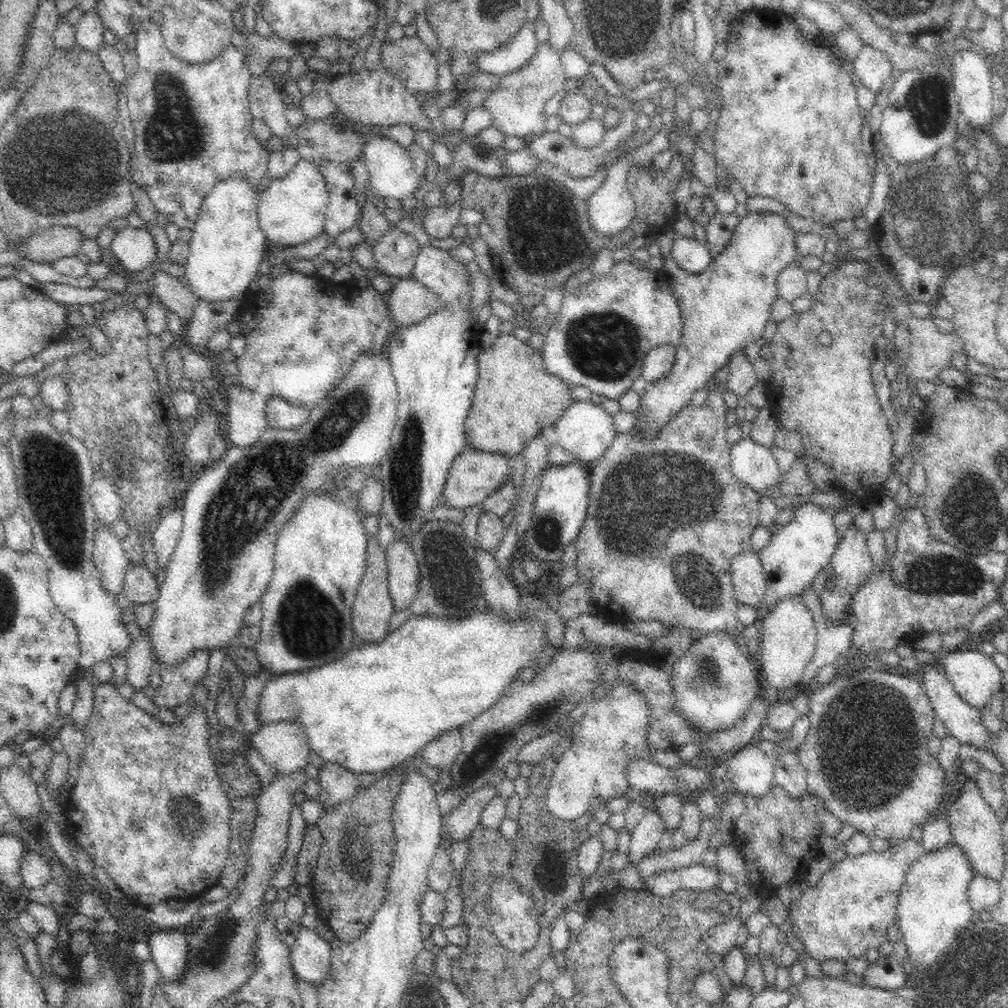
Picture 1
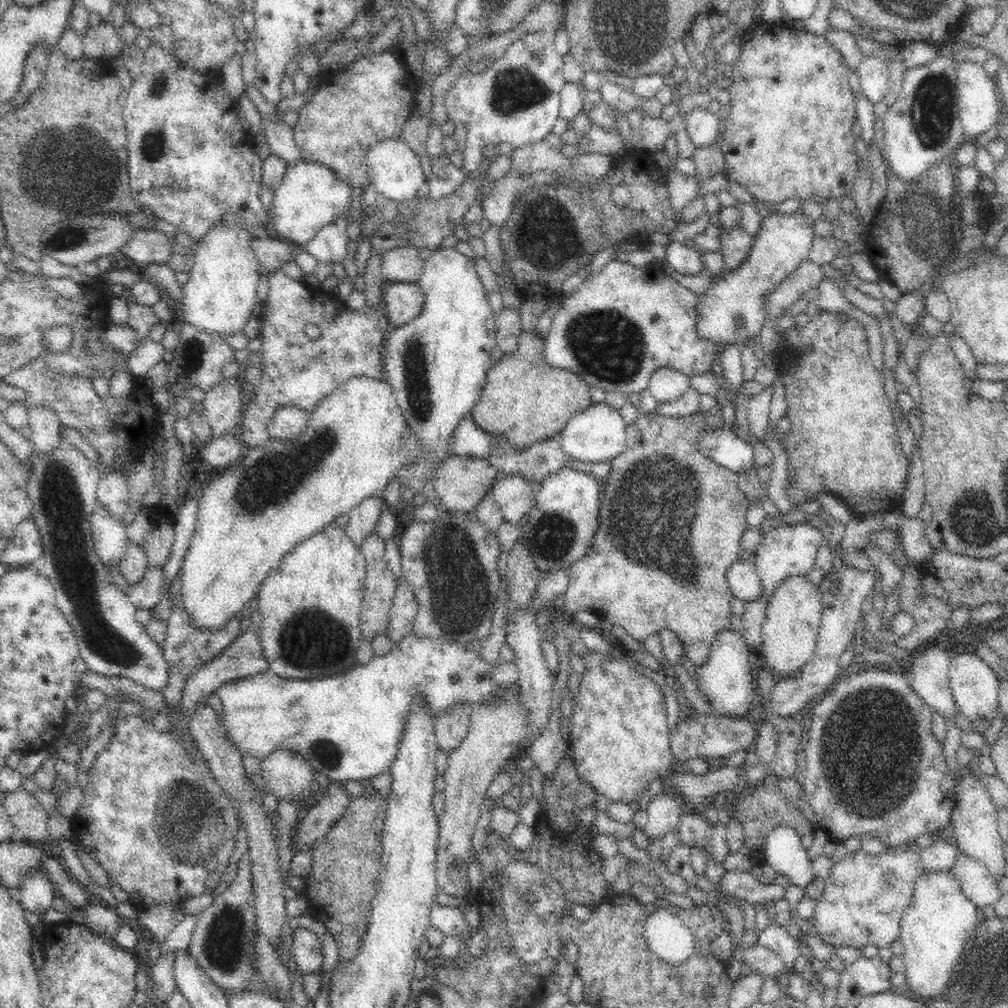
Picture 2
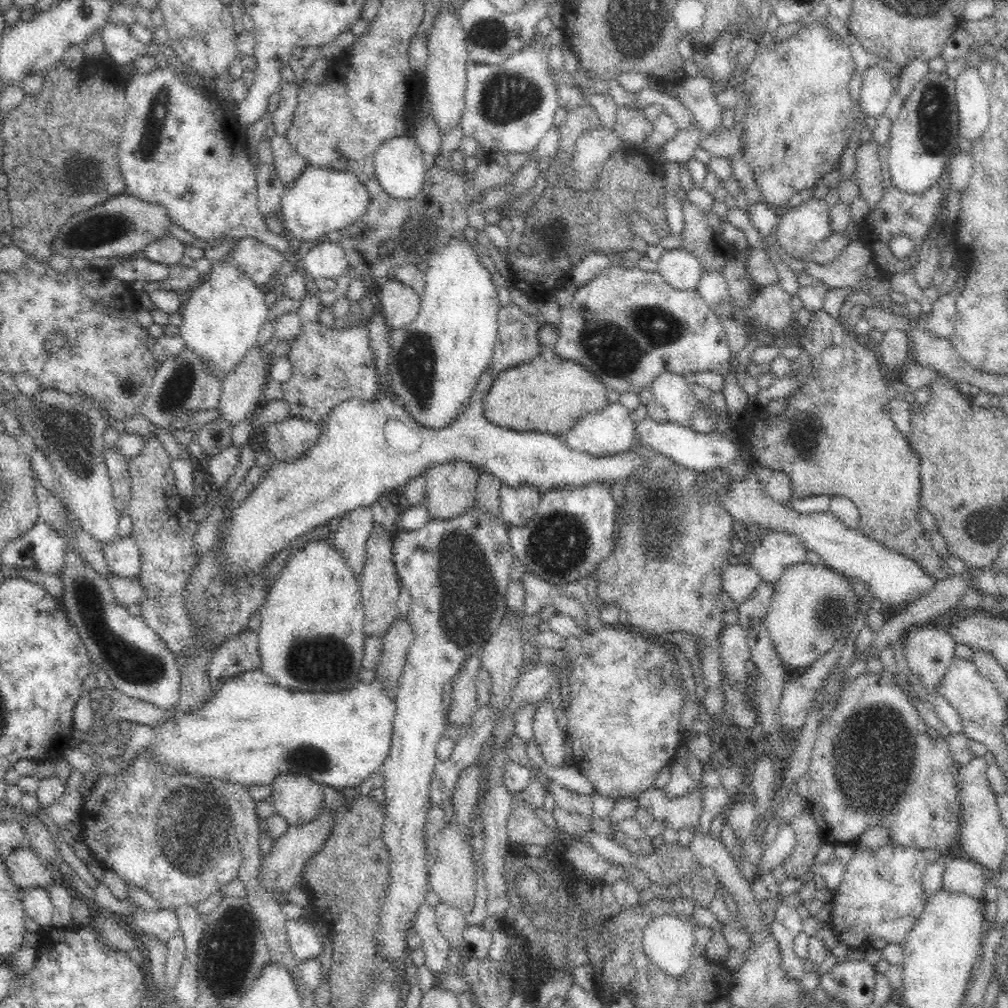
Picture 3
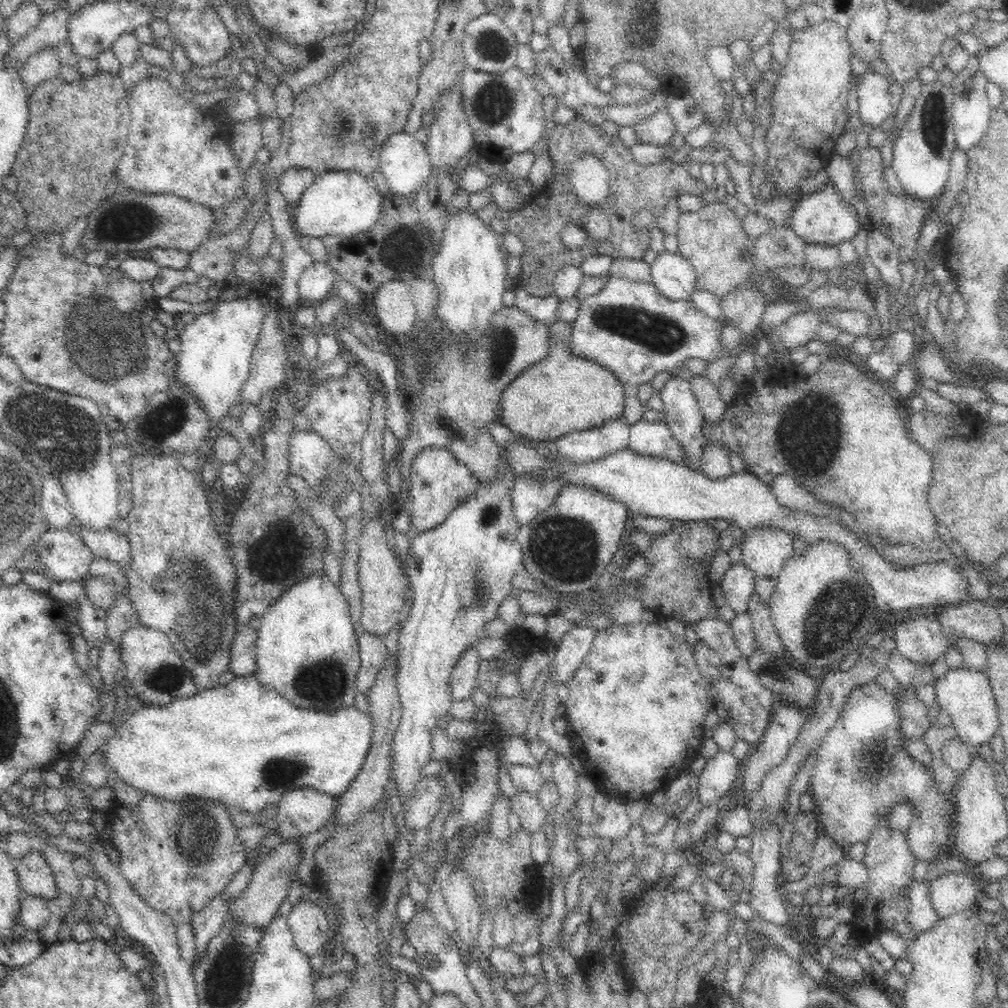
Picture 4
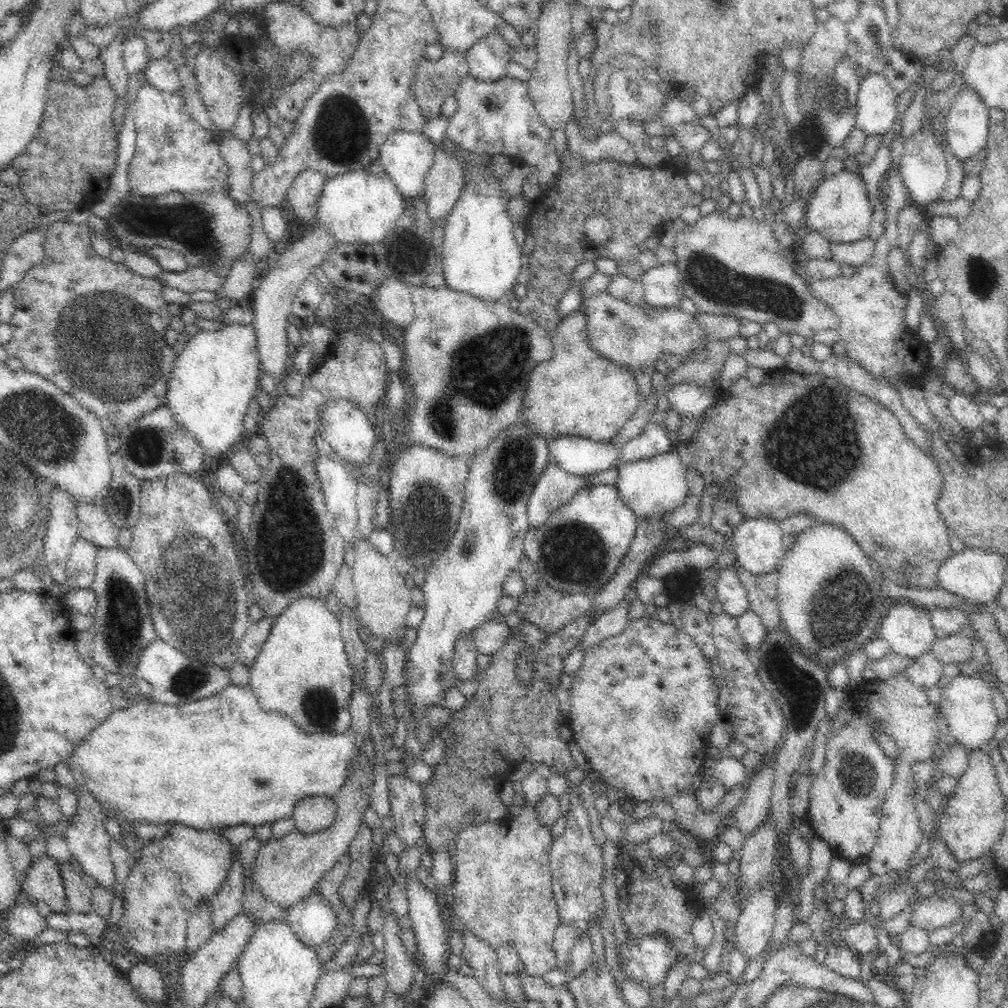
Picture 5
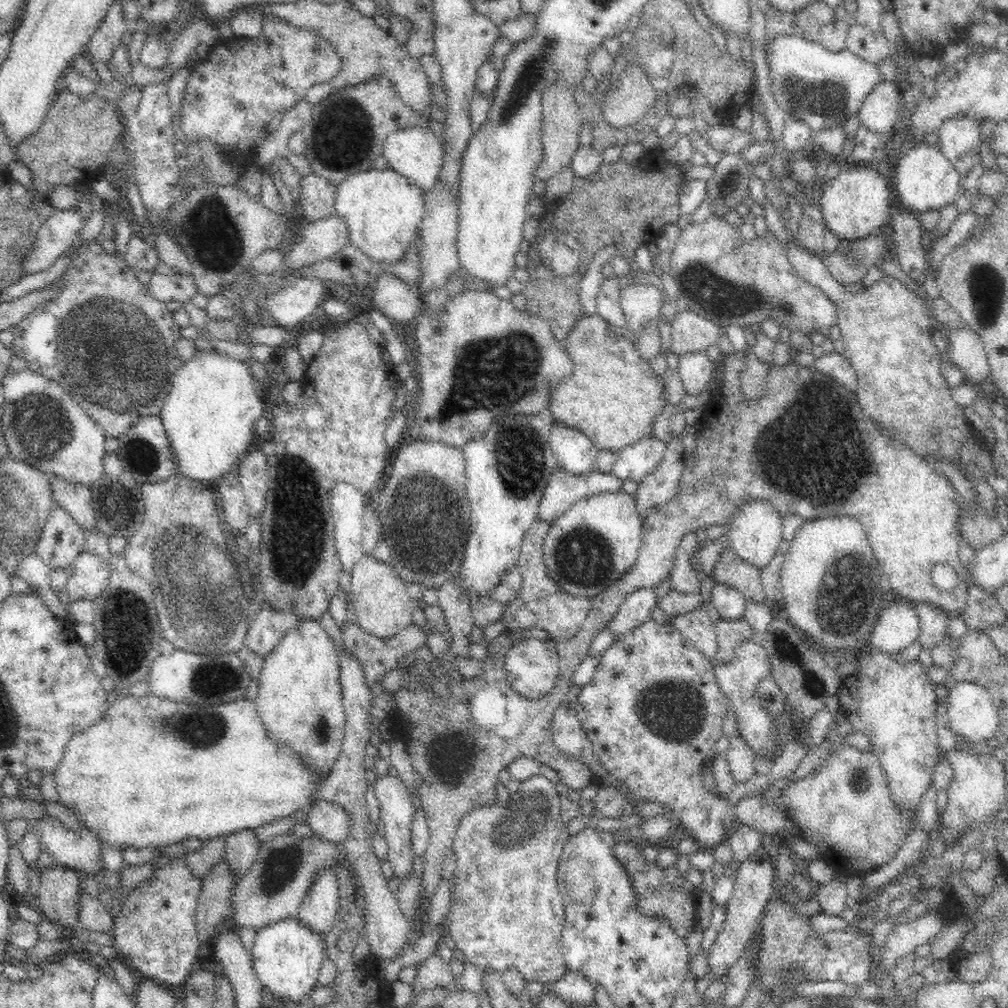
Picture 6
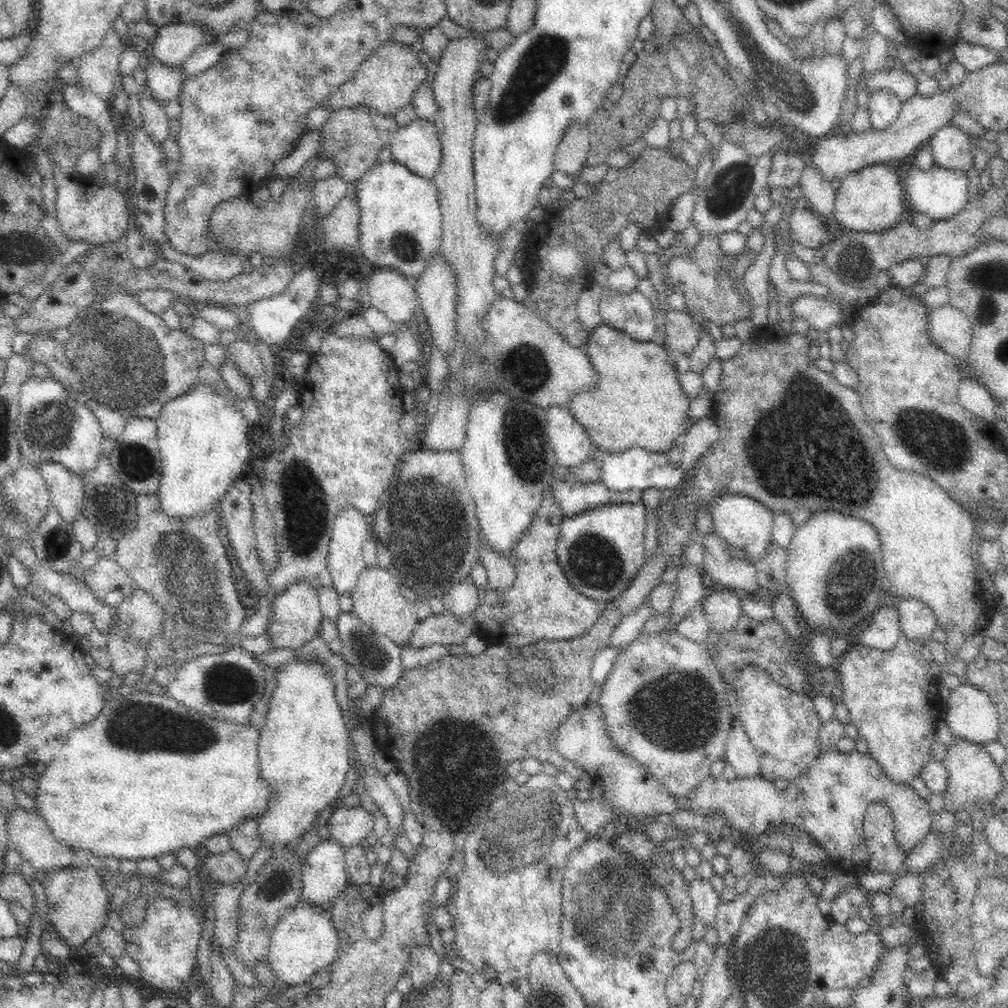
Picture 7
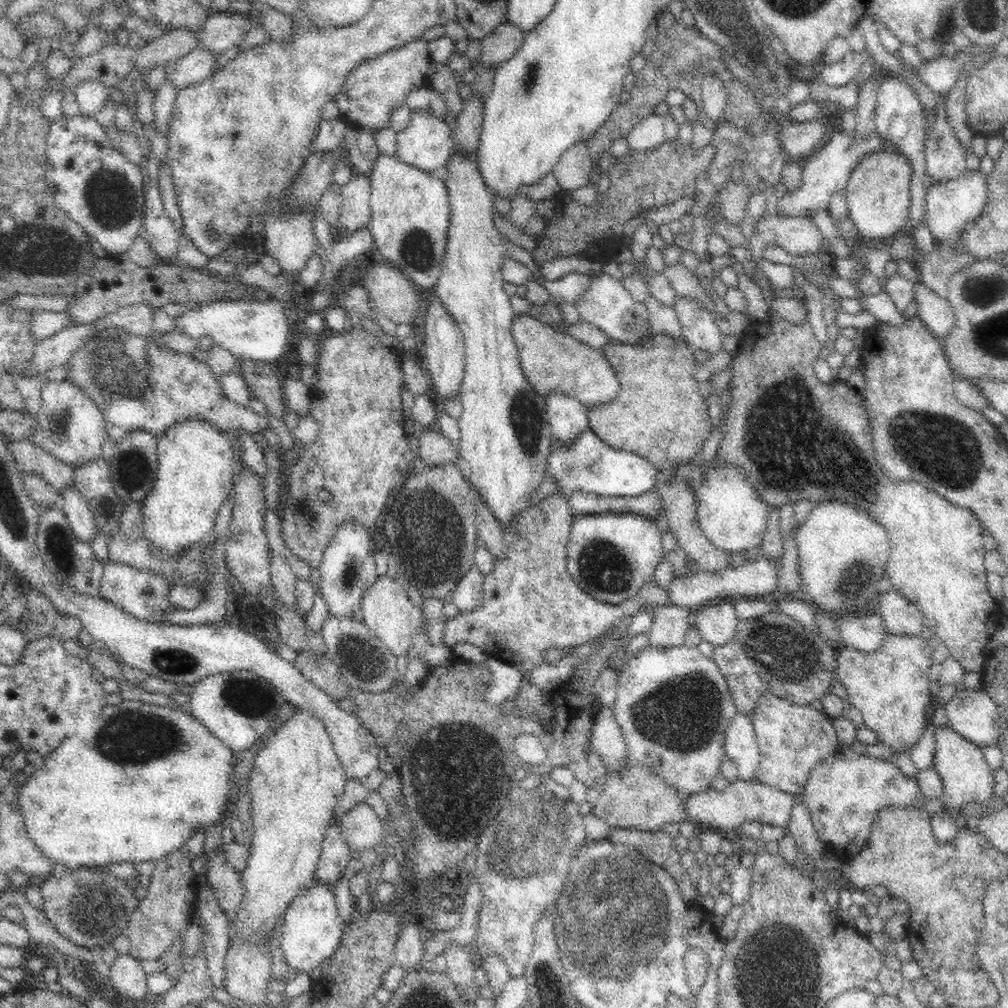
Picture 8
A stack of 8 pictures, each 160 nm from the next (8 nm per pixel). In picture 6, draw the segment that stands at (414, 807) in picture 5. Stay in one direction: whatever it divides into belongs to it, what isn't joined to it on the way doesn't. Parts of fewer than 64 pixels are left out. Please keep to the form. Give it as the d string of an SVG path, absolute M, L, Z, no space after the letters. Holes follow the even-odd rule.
M371 775L371 780L374 781L374 795L378 801L378 807L380 807L381 822L384 824L383 838L388 843L388 856L387 859L394 869L394 876L403 880L405 877L413 874L413 859L415 855L411 850L411 825L414 815L412 803L410 803L410 797L408 797L408 791L402 784L402 780L398 775L396 777L392 775L377 776Z

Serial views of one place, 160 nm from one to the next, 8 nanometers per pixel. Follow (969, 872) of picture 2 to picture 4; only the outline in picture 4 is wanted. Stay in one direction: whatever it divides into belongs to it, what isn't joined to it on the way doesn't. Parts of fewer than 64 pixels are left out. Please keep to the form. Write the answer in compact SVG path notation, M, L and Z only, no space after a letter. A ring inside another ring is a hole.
M960 872L945 873L929 884L930 905L937 919L977 907L976 896L981 896L979 882Z

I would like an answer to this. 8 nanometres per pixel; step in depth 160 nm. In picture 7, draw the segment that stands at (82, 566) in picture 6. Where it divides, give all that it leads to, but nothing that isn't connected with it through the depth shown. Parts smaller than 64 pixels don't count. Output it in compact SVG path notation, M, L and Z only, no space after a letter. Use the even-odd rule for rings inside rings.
M114 555L97 560L97 563L81 576L84 578L85 585L96 595L96 598L103 600L110 606L118 607L120 603L123 603L138 589L130 575L117 563Z

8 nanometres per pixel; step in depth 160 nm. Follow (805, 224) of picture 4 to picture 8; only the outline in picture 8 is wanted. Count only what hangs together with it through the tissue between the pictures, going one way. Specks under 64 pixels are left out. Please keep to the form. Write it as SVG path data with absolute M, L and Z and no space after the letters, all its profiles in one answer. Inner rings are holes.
M885 148L860 158L844 192L850 209L848 220L852 220L864 239L894 238L899 232L905 232L911 205L911 180L912 163L899 150Z

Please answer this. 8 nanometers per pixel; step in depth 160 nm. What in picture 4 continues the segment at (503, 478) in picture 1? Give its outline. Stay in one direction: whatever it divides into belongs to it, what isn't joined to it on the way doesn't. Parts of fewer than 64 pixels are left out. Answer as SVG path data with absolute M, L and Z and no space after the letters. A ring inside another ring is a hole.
M424 449L412 460L408 474L408 511L410 511L410 534L422 534L439 527L451 512L470 496L479 481L474 474L459 461L448 449Z

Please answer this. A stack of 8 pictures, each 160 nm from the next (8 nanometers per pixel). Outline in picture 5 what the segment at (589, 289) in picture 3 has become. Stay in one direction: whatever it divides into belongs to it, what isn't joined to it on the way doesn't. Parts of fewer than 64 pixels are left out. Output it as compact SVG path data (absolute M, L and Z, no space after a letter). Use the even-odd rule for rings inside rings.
M608 291L593 293L587 303L584 313L592 349L624 367L636 370L643 365L654 366L659 357L678 354L683 358L685 354L705 348L703 329L691 314L678 307L657 309L645 306L644 303L641 309L636 309Z

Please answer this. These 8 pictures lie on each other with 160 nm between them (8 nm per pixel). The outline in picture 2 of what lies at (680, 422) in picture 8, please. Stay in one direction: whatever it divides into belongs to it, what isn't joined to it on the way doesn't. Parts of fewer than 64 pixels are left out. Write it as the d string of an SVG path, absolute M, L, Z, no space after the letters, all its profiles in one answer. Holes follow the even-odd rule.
M524 331L518 350L503 356L499 363L488 370L485 386L471 411L474 421L482 430L505 436L514 448L557 438L568 421L594 404L590 395L591 387L582 378L563 367L548 365L544 346L544 336L537 331Z

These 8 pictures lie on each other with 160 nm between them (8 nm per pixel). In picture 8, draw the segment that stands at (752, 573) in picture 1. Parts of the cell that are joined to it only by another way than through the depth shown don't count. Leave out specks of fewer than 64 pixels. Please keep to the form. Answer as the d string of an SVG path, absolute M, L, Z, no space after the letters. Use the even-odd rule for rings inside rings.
M718 600L701 607L693 617L700 640L709 642L715 649L732 640L739 626L734 605Z

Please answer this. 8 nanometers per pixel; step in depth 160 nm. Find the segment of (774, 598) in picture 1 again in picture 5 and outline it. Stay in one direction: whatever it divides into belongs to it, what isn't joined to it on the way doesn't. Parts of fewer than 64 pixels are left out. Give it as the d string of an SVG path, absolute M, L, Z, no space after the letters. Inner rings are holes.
M771 516L743 519L729 536L741 567L756 576L777 568L784 556L784 534Z

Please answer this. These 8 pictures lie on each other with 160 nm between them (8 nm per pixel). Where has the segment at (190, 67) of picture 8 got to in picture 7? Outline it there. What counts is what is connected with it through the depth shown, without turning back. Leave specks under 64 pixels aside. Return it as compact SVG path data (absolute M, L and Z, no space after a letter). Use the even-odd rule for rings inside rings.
M152 57L144 64L144 71L149 90L158 103L179 98L179 92L186 80L183 64L166 66Z

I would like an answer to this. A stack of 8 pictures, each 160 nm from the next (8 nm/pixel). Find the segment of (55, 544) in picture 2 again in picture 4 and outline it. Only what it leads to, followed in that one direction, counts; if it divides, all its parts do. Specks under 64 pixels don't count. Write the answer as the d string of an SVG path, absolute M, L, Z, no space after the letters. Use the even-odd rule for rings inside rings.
M148 627L129 630L121 636L121 651L121 685L139 700L150 705L168 706L173 700L190 698L199 692L192 673L163 632Z

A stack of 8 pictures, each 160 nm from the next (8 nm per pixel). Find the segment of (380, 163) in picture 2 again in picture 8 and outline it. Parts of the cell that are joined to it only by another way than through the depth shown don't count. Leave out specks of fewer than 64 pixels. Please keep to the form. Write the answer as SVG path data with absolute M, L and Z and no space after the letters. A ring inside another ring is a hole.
M413 110L408 126L396 133L395 156L398 160L419 168L422 171L440 173L453 153L453 130L442 116L436 116L432 110Z

